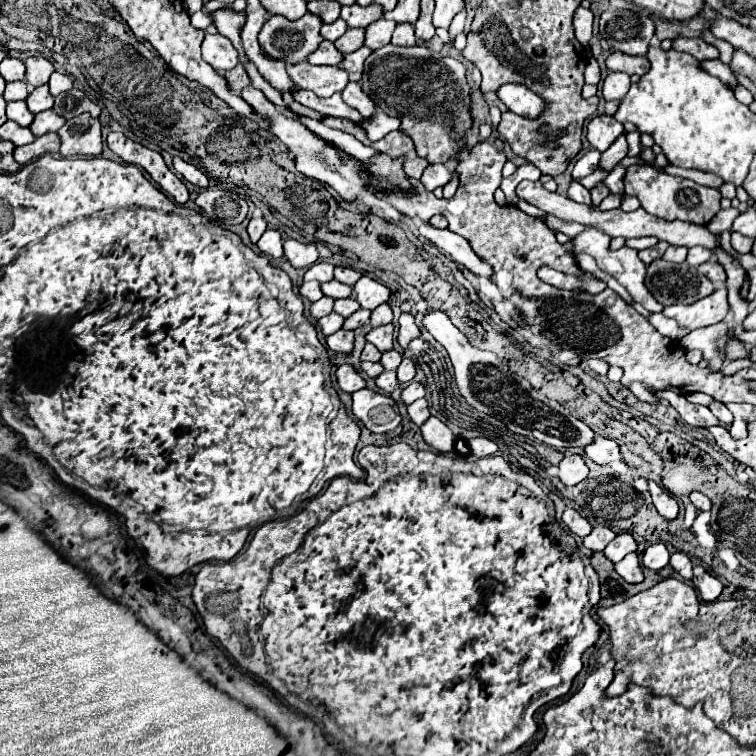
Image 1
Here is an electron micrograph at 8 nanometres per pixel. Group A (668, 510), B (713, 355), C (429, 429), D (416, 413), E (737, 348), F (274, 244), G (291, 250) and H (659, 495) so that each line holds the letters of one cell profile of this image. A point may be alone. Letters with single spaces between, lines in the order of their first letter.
A H
B
C
D
E
F
G

